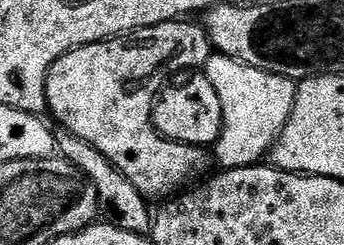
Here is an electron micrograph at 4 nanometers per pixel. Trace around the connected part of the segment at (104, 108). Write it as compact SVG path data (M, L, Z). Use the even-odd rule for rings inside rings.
M183 18L170 20L152 28L139 28L125 36L81 46L57 58L57 62L53 62L53 66L47 71L47 107L50 115L55 115L79 139L76 141L101 153L151 202L166 201L184 191L192 182L202 181L213 168L213 156L207 148L166 140L160 132L155 131L155 124L151 120L155 101L170 81L167 79L174 72L183 72L186 68L202 69L207 59L213 55L211 39L207 37L207 30L202 23L187 23L191 22Z

